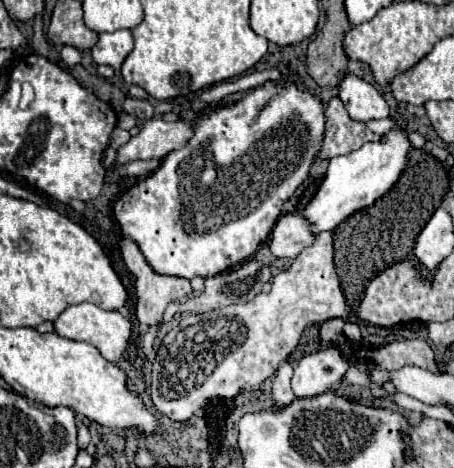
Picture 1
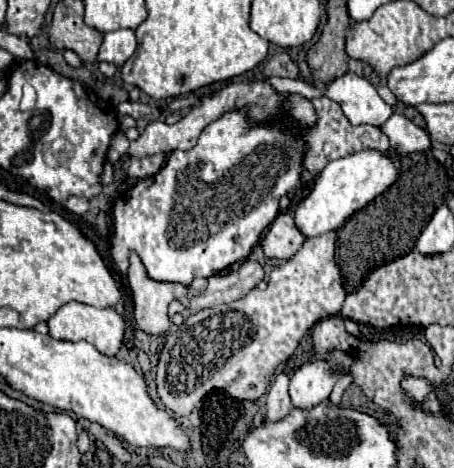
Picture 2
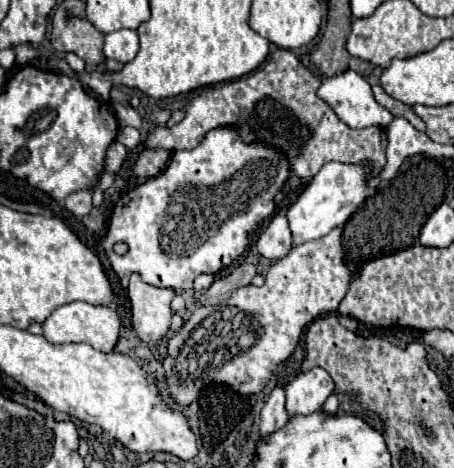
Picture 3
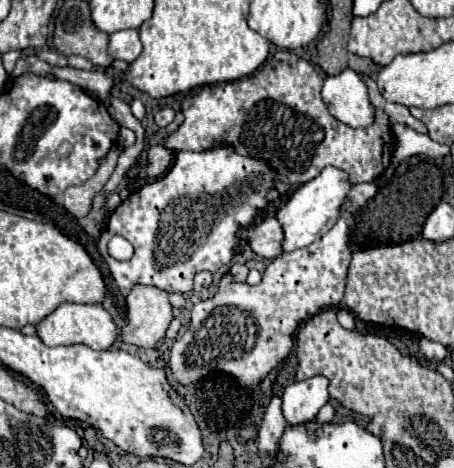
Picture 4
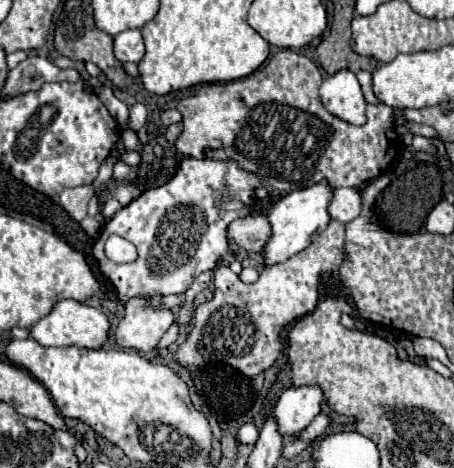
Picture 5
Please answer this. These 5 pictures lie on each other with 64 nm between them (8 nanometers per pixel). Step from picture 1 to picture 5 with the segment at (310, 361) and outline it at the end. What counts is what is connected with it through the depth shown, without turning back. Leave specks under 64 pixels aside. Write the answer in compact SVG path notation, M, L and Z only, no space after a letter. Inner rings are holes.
M302 386L302 388L288 388L280 394L272 416L276 416L276 426L280 428L280 436L296 436L300 434L318 414L324 396L318 386Z

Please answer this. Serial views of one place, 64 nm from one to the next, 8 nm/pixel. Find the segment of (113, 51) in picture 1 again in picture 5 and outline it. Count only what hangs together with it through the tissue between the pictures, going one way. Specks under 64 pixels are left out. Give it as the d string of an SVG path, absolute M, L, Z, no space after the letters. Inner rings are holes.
M124 30L114 36L114 54L120 62L138 64L144 58L144 38L140 30Z

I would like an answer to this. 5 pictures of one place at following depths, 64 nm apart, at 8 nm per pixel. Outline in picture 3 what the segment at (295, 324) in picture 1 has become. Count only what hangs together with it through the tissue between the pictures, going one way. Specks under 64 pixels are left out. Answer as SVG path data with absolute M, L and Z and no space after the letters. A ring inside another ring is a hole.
M336 226L326 236L292 248L288 256L280 258L268 268L264 286L236 288L228 300L216 306L198 306L192 312L188 322L174 334L174 338L170 338L168 354L164 358L166 382L178 404L188 406L194 398L198 398L198 392L208 382L224 382L244 396L260 392L268 384L276 366L288 360L288 356L294 352L304 328L314 318L338 310L338 304L342 302L352 278L342 246L342 230L344 226Z

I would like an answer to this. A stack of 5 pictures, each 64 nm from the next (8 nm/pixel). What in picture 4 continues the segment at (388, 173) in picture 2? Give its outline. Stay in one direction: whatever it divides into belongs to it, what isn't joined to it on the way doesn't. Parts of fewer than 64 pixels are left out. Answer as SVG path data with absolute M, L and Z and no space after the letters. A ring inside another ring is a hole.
M324 168L320 172L318 178L314 178L308 184L302 184L286 204L282 204L276 210L276 220L280 222L280 228L284 232L282 238L282 252L294 252L298 248L304 248L308 244L312 244L314 240L318 240L322 234L326 234L334 222L342 216L340 206L346 202L346 194L348 194L350 182L348 182L348 174L338 170L338 168Z

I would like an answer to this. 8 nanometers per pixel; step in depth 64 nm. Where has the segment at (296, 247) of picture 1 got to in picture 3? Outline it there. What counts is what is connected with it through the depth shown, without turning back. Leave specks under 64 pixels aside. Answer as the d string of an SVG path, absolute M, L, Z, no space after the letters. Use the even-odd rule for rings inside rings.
M278 212L270 220L270 224L260 232L256 248L268 260L280 260L290 252L290 248L292 248L290 228L288 228L288 220L282 212Z

